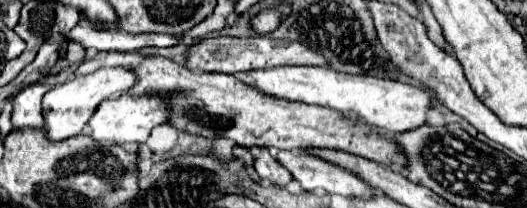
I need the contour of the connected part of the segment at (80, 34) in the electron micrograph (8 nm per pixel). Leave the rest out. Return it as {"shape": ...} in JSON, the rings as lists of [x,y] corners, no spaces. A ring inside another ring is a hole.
{"shape":[[[78,22],[68,34],[66,40],[80,42],[86,50],[120,50],[120,52],[138,52],[142,46],[152,40],[154,46],[174,46],[176,40],[164,34],[128,34],[116,30],[94,30],[88,22]]]}

